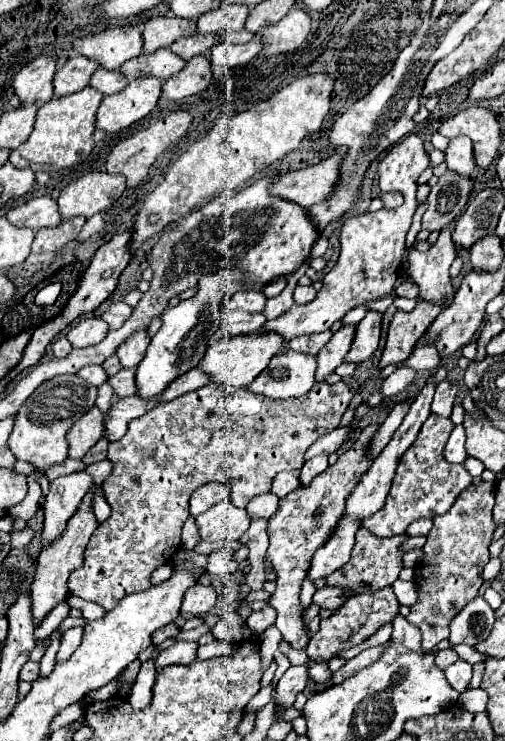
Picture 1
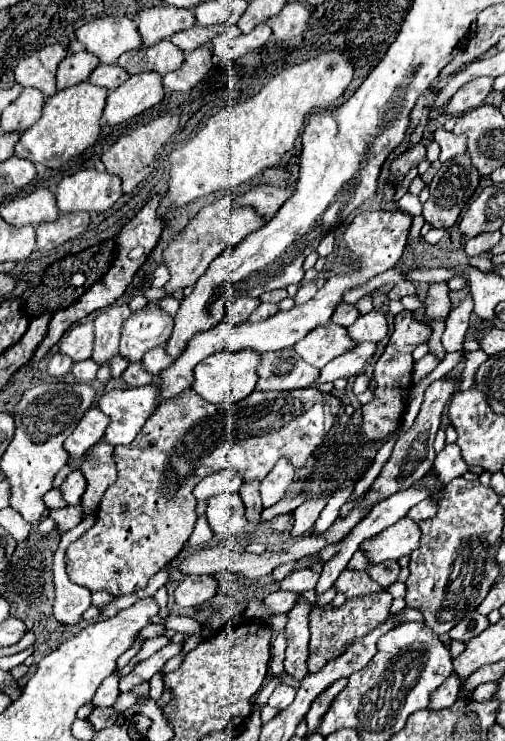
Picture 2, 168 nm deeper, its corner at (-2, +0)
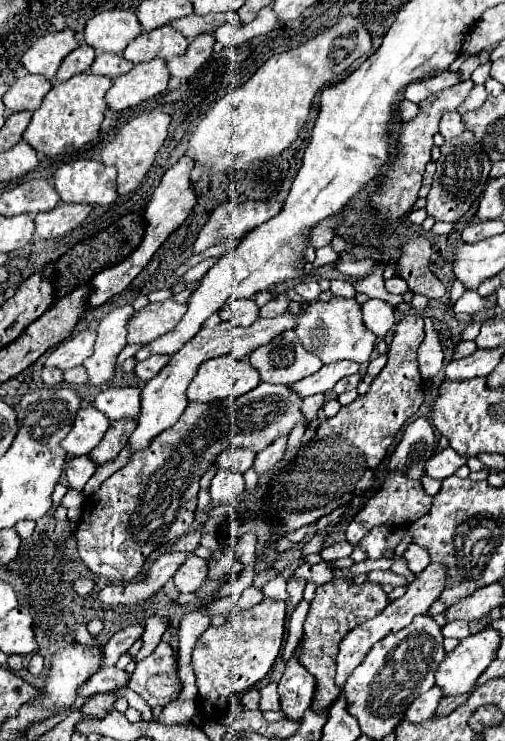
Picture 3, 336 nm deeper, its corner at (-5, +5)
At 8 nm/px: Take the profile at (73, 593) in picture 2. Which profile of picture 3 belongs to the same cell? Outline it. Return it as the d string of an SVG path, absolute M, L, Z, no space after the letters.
M78 623L76 625L76 637L75 640L82 645L92 647L92 645L98 645L98 642L89 633L86 623Z

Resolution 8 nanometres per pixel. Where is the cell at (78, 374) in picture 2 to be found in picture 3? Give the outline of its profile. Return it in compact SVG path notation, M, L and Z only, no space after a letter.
M82 365L74 367L74 369L68 369L64 373L64 381L72 383L72 385L80 385L80 383L86 383L86 369Z

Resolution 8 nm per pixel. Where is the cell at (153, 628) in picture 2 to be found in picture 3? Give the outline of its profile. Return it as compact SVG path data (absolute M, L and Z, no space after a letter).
M134 623L134 625L128 625L126 629L120 629L118 633L114 633L110 637L108 645L104 647L104 661L106 661L106 665L108 667L116 665L118 657L122 653L126 653L132 647L132 643L142 637L142 633L144 633L144 623Z

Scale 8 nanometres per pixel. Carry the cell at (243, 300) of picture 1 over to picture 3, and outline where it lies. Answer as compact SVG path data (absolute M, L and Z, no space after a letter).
M230 299L218 315L222 321L230 321L240 327L248 327L258 319L258 305L252 299Z

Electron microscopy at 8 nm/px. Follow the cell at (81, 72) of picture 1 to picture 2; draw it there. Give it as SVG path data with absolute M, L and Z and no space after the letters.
M87 50L77 52L77 54L69 54L57 70L57 90L75 86L79 82L85 82L89 78L89 74L97 68L99 58Z

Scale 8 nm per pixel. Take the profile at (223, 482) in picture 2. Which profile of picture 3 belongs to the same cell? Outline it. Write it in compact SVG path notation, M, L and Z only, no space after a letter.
M228 449L228 451L224 451L218 457L218 461L216 461L216 473L222 471L222 469L246 473L252 467L254 457L256 455L250 449Z

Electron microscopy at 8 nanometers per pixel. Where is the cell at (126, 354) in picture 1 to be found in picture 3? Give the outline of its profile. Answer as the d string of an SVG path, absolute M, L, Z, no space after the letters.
M174 299L142 307L128 321L128 345L152 343L154 339L172 331L184 313L186 305L176 303Z

